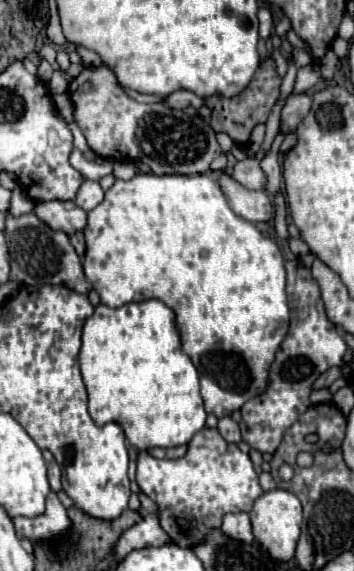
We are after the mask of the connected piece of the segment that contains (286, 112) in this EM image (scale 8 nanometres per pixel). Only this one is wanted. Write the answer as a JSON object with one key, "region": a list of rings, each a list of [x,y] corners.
{"region":[[[301,93],[301,95],[289,95],[283,111],[281,111],[281,127],[283,131],[293,131],[297,125],[303,121],[307,111],[311,111],[311,95]]]}

